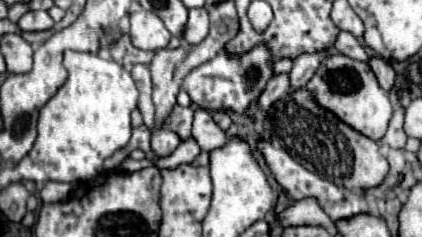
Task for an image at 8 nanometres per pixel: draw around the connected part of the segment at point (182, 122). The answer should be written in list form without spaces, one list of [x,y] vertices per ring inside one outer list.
[[[174,105],[172,113],[168,115],[168,121],[164,123],[164,127],[168,131],[174,131],[182,141],[186,141],[190,137],[190,127],[192,127],[192,115],[194,111],[190,107],[180,107]]]

